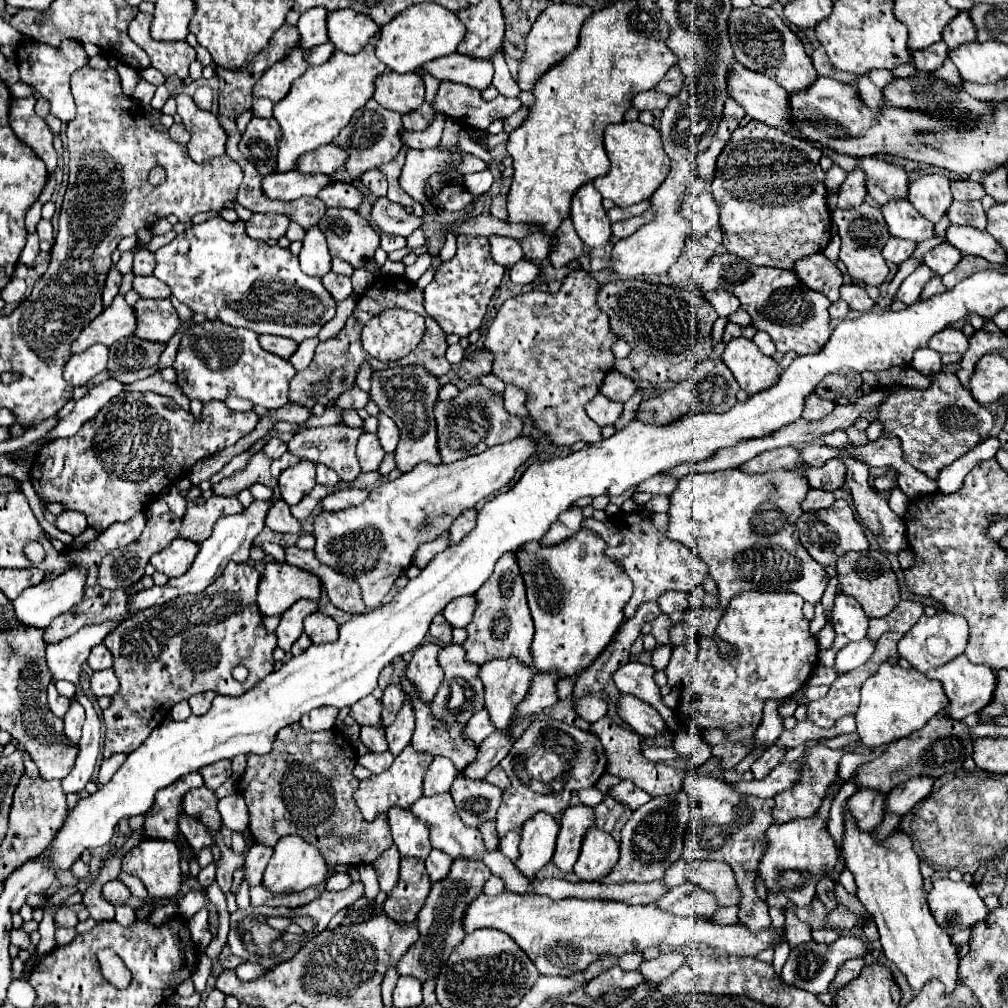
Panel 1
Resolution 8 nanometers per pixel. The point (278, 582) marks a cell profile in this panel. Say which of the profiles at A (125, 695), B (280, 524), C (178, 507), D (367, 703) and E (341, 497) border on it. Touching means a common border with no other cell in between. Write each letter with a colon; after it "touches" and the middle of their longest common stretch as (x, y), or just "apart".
A: touches (256, 597)
B: apart
C: apart
D: apart
E: apart

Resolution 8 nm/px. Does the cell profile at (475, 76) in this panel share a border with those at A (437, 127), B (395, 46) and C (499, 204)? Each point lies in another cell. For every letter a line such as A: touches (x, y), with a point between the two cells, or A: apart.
A: apart
B: touches (436, 59)
C: apart

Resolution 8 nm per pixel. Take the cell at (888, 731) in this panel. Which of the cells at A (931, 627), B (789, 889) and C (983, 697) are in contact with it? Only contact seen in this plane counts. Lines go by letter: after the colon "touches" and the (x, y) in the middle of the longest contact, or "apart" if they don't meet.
A: touches (918, 671)
B: touches (880, 745)
C: touches (943, 689)

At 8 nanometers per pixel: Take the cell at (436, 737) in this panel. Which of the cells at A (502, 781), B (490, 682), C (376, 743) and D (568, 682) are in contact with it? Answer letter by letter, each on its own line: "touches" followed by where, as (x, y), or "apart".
A: apart
B: apart
C: apart
D: apart

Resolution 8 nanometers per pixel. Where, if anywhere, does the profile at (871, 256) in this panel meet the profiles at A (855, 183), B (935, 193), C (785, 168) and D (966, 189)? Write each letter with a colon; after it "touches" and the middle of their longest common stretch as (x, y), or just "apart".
A: touches (852, 207)
B: apart
C: touches (832, 221)
D: apart

